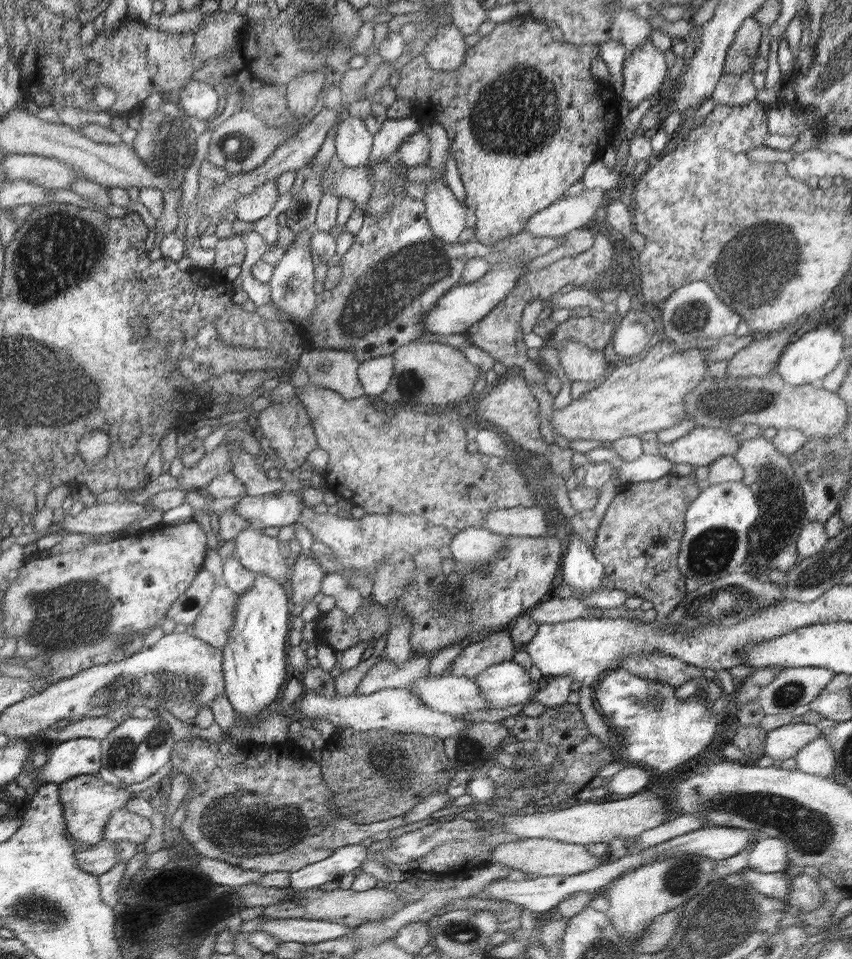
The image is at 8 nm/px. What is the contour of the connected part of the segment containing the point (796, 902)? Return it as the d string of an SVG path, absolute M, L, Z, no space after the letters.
M802 873L792 877L789 888L789 901L792 902L795 913L808 913L819 908L824 902L824 893L820 882Z

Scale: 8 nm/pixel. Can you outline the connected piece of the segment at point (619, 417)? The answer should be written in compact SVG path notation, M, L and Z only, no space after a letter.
M657 339L641 357L612 370L601 386L573 400L564 410L553 411L549 421L553 432L569 441L599 440L609 445L626 436L672 428L686 419L684 400L707 375L706 357L708 350L676 352L669 341Z

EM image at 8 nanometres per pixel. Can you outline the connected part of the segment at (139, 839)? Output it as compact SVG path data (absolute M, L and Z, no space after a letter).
M122 808L114 812L108 824L104 826L104 839L116 842L126 841L136 845L147 844L152 832L153 826L147 817Z

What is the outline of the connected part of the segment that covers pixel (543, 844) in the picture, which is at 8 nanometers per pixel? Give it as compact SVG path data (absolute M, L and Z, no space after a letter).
M522 839L498 844L491 849L488 864L510 865L513 869L522 870L526 874L546 876L574 876L591 871L599 866L604 858L594 856L587 847L580 844L563 844L558 840L550 839Z

